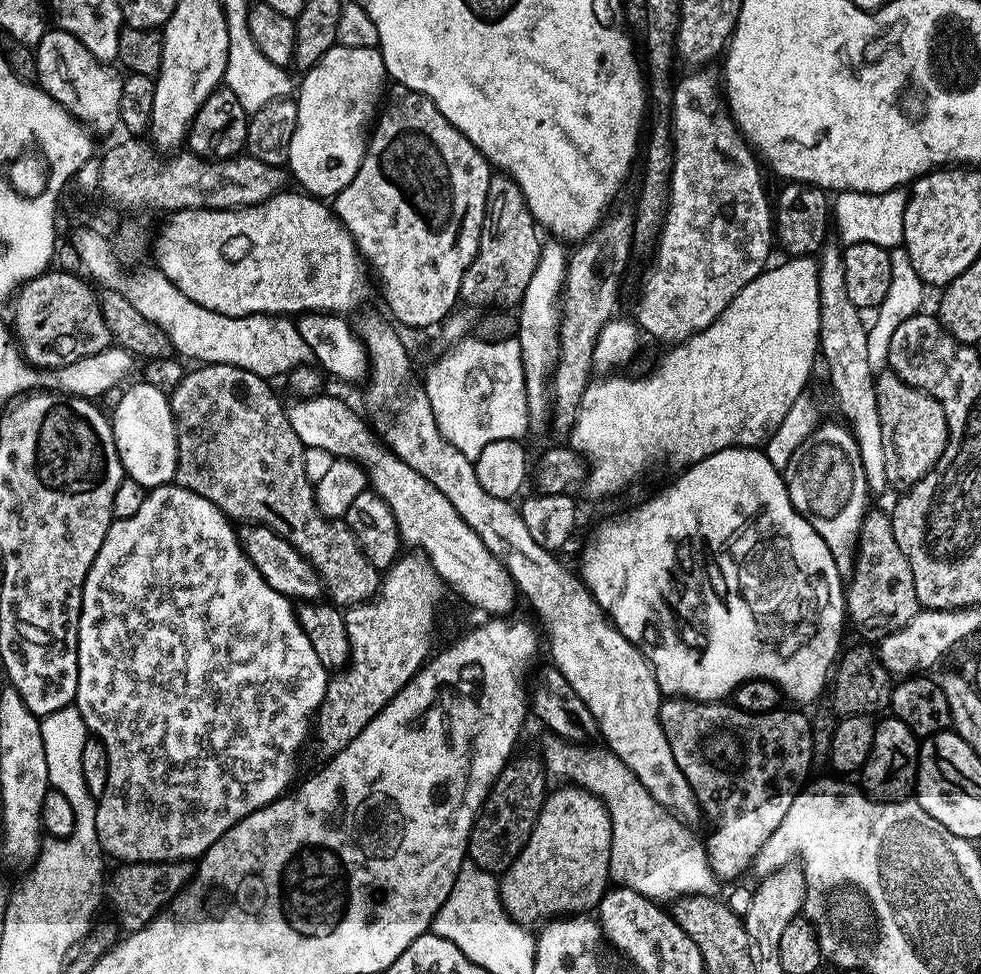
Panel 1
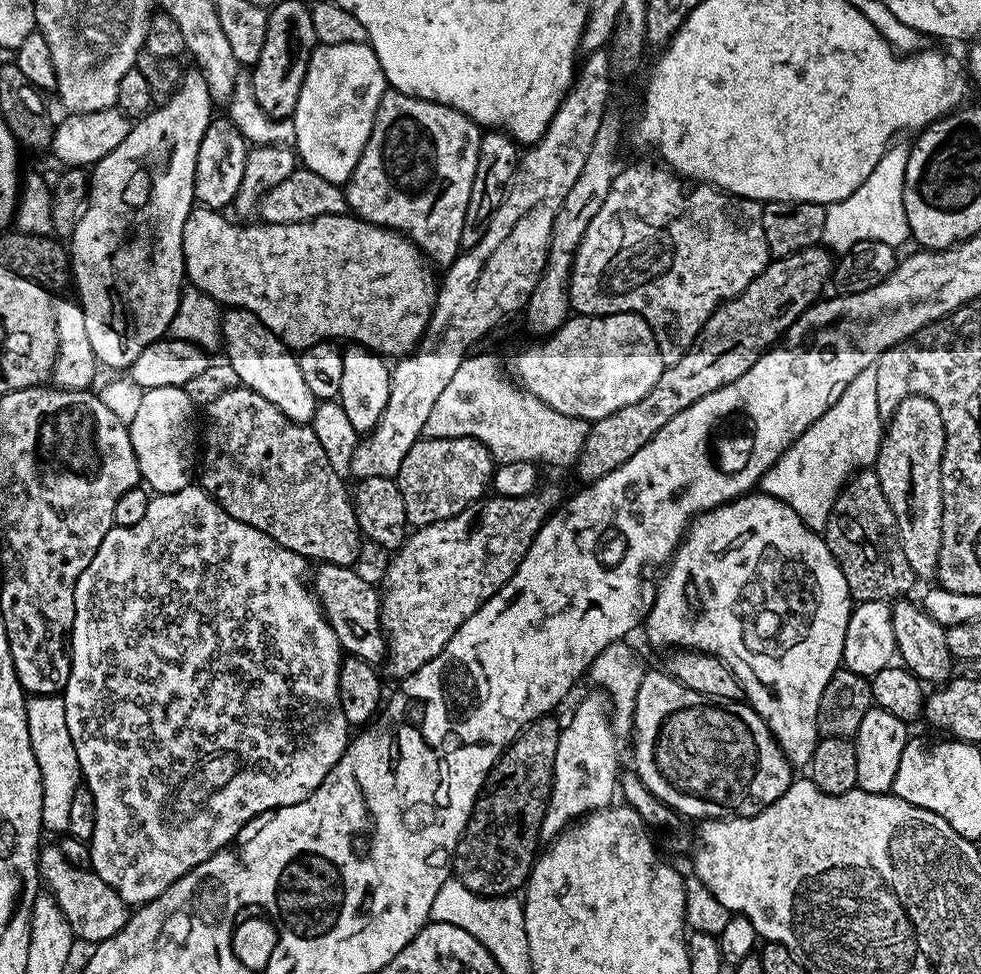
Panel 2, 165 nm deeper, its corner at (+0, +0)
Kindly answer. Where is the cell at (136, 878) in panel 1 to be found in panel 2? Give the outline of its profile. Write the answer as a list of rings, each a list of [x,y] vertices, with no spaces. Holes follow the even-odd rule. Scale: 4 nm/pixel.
[[[56,846],[41,847],[38,863],[43,887],[56,901],[66,922],[79,939],[81,936],[82,939],[89,940],[89,945],[95,946],[101,944],[103,940],[109,940],[122,930],[122,926],[126,926],[130,915],[129,904],[109,884],[102,882],[102,878],[98,878],[96,872],[76,869],[63,857],[62,851]]]

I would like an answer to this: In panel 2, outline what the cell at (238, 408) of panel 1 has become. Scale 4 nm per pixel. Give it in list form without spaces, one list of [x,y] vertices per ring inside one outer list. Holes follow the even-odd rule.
[[[243,386],[226,390],[224,394],[207,404],[202,414],[204,414],[204,428],[202,424],[202,436],[204,432],[204,465],[201,468],[199,465],[198,468],[198,484],[217,504],[222,506],[222,510],[226,510],[226,514],[230,514],[230,518],[238,518],[238,522],[242,522],[246,526],[266,534],[274,542],[286,546],[286,550],[294,550],[309,561],[333,564],[343,568],[351,568],[357,563],[355,560],[360,556],[362,537],[360,527],[358,526],[358,518],[356,517],[356,505],[353,497],[350,495],[350,488],[346,486],[345,478],[339,477],[334,472],[334,468],[330,466],[326,452],[322,448],[321,443],[318,442],[318,437],[311,426],[299,424],[290,418],[286,418],[286,414],[282,414],[273,404],[266,402],[266,398],[262,398],[262,394],[258,394],[254,390]]]

